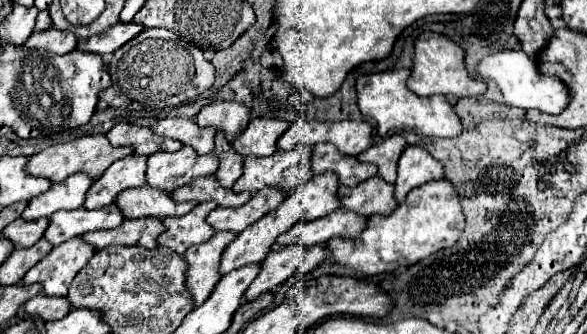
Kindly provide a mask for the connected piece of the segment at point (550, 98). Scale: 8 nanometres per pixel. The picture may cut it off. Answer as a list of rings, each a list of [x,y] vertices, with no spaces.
[[[512,49],[512,51],[500,51],[496,55],[488,55],[488,59],[482,59],[478,63],[478,73],[486,81],[494,81],[504,95],[506,103],[518,109],[538,109],[542,113],[560,113],[568,105],[568,89],[558,77],[546,77],[536,69],[536,61],[530,59],[524,51]]]

